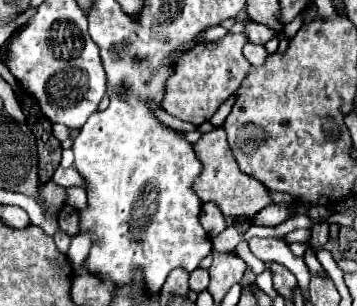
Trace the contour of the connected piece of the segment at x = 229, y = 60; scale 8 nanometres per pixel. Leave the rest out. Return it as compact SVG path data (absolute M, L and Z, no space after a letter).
M228 33L220 41L202 43L188 49L174 65L174 73L166 79L166 95L162 99L162 107L166 109L166 113L192 125L208 121L218 111L218 107L236 91L238 83L242 83L242 79L246 77L250 65L242 55L244 45L246 37L242 33Z

